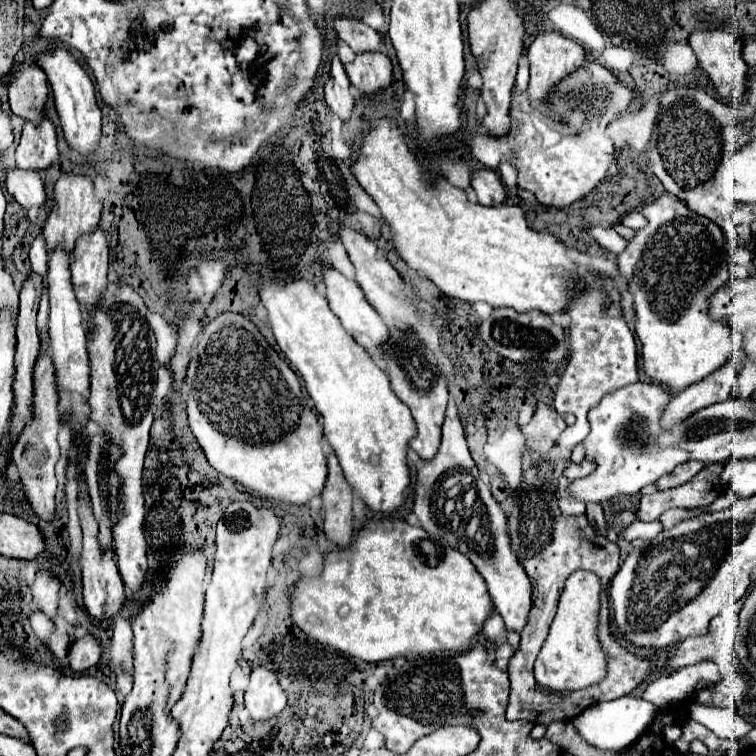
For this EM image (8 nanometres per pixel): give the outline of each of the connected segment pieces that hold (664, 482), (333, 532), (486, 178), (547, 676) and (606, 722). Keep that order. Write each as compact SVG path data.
M695 460L683 462L671 474L665 474L663 478L659 478L657 486L659 486L659 490L669 490L669 488L675 488L675 486L681 486L681 484L689 482L695 474L699 474L703 470L703 466L705 466L703 462L695 462Z
M333 452L327 454L329 476L323 490L325 508L325 536L339 548L347 548L353 540L353 514L351 514L351 486L347 484L343 470Z
M487 168L475 170L471 186L477 192L479 204L483 206L499 206L499 204L505 204L507 200L507 188L501 182L499 172L495 170L487 170Z
M575 572L567 578L565 590L559 600L557 616L535 662L535 678L543 688L559 692L581 690L599 682L605 676L605 658L603 658L605 654L597 640L599 592L601 592L599 578L595 578L595 574L591 572Z
M623 696L615 698L611 702L597 702L597 706L589 706L579 714L579 718L573 718L573 724L577 732L595 748L601 750L611 750L611 752L621 752L627 750L629 746L635 744L635 740L645 732L645 728L653 722L657 714L657 706L637 698L637 696Z

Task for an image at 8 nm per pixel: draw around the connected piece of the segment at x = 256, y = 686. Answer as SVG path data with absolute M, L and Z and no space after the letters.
M255 668L245 692L245 708L255 722L265 722L277 716L287 704L287 694L279 686L277 674L267 668Z

